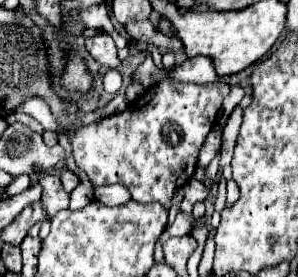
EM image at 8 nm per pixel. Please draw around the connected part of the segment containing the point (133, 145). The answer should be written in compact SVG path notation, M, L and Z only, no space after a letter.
M165 79L163 83L157 83L155 89L149 87L143 93L143 97L133 101L123 113L117 113L97 123L91 123L87 127L81 127L75 133L69 133L63 129L63 133L73 145L73 157L79 171L85 173L93 185L121 183L129 189L135 201L161 203L161 207L169 211L175 187L183 187L195 173L199 149L205 137L209 135L209 131L213 129L213 123L217 119L217 113L227 93L229 93L227 83L195 85L195 83L175 83Z

